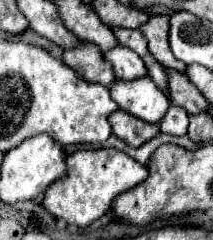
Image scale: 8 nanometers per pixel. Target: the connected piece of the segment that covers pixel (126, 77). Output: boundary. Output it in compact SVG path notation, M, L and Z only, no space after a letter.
M123 45L105 51L105 57L107 57L107 61L111 61L115 75L123 81L131 81L131 79L139 79L139 77L147 75L143 59L135 51L131 51Z

